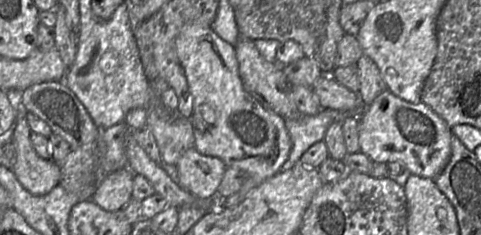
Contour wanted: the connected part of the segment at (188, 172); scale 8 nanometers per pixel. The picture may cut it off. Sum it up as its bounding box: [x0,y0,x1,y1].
[176,147,227,199]

